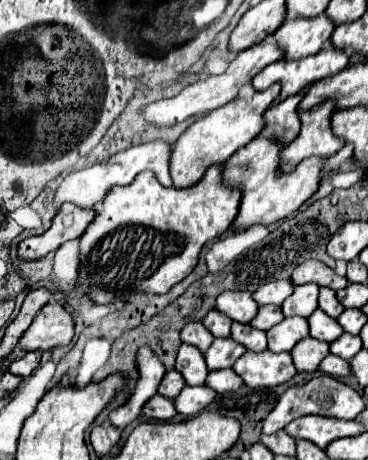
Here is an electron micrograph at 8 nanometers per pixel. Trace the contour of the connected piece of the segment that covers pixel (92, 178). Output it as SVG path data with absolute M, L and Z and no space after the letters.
M155 139L155 141L147 141L147 143L139 143L135 147L129 147L121 153L115 153L107 161L95 163L91 167L79 169L79 171L73 171L63 179L61 187L55 193L55 201L57 201L57 205L63 205L69 201L69 203L75 203L77 207L93 207L93 205L101 203L103 195L107 195L107 191L111 191L111 187L133 183L135 175L139 175L141 171L147 171L147 169L157 175L157 179L163 187L173 187L173 181L169 175L171 149L173 149L171 143L167 143L163 139Z

